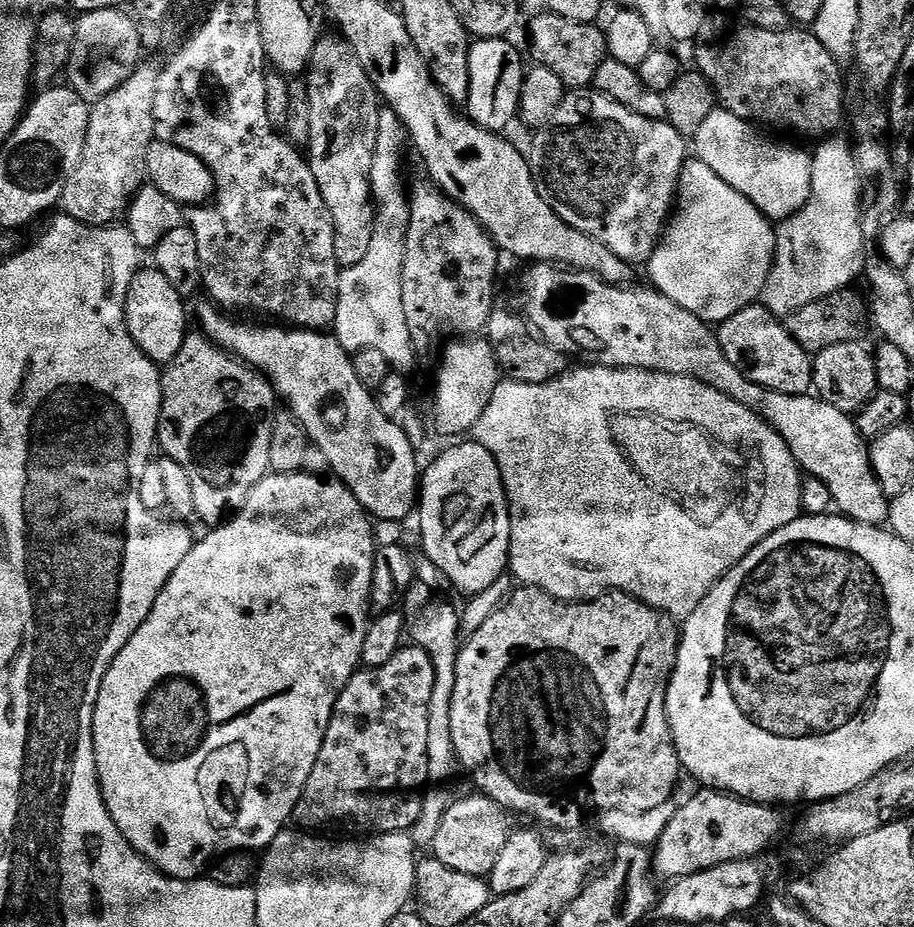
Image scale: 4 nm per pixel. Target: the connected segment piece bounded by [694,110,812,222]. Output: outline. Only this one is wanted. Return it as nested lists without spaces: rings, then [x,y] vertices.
[[[714,110],[694,137],[695,159],[706,162],[726,186],[734,186],[763,216],[773,222],[787,220],[806,204],[812,185],[812,157],[800,148],[779,144],[763,136],[755,123],[738,118],[723,110]]]

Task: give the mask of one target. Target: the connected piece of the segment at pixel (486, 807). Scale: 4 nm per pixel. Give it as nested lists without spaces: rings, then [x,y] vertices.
[[[487,794],[475,795],[453,799],[442,818],[442,826],[438,826],[438,834],[434,834],[430,852],[438,862],[442,862],[442,866],[450,866],[450,870],[487,878],[494,870],[494,861],[498,859],[502,846],[506,846],[510,816]]]

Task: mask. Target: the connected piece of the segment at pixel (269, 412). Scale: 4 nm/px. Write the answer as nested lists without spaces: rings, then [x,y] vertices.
[[[192,330],[185,335],[178,354],[163,369],[160,389],[159,451],[161,448],[167,459],[178,462],[190,477],[194,486],[195,519],[208,524],[204,526],[215,526],[233,510],[239,509],[254,485],[269,475],[270,426],[278,411],[276,389],[263,372],[257,372],[243,360],[237,360],[200,330]]]

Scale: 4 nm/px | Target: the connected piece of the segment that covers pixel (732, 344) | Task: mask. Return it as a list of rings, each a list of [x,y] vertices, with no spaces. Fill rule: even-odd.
[[[753,302],[746,305],[738,314],[719,321],[716,337],[722,346],[722,354],[758,386],[768,388],[778,394],[802,396],[813,391],[812,356],[776,320],[777,313],[764,307],[763,303]]]

